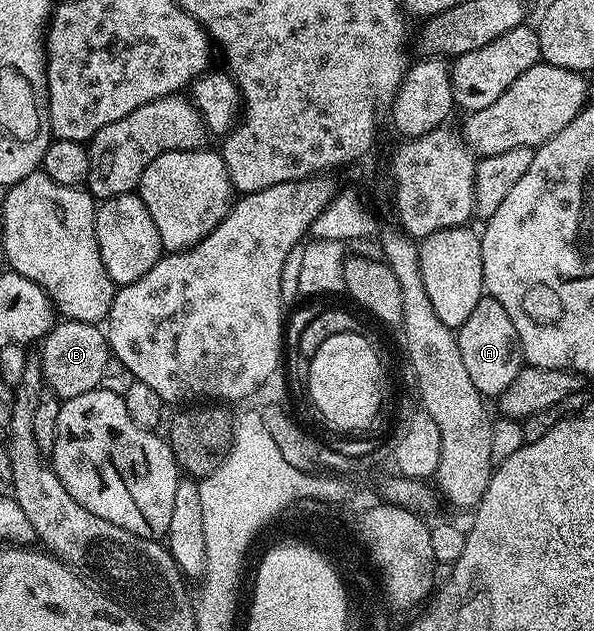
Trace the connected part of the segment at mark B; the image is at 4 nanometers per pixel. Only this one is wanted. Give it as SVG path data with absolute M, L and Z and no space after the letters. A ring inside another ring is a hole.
M61 320L44 336L39 349L38 360L40 369L44 372L45 386L53 389L60 396L61 402L74 399L74 395L86 395L86 391L100 388L102 370L106 367L110 350L105 330L99 324Z

